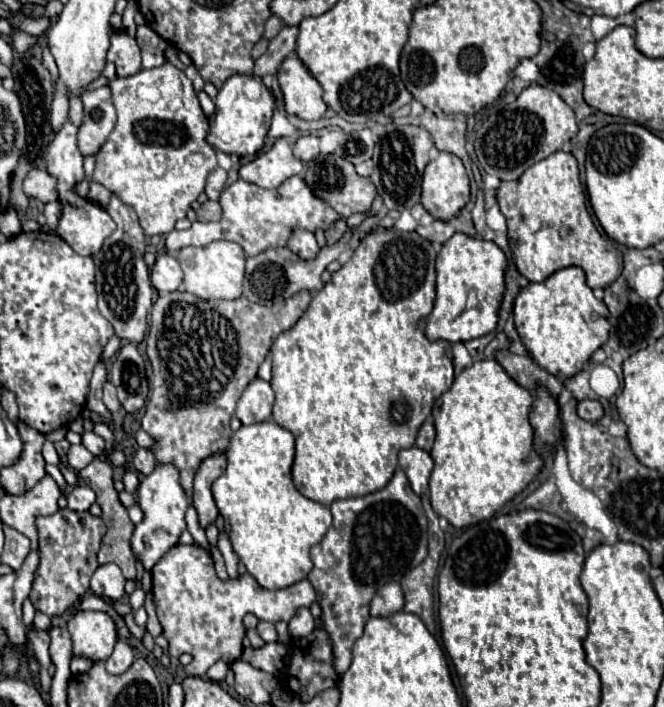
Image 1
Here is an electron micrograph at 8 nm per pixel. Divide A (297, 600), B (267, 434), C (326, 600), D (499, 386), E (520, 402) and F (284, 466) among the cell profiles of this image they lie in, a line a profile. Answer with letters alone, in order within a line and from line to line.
A
B F
C
D E

